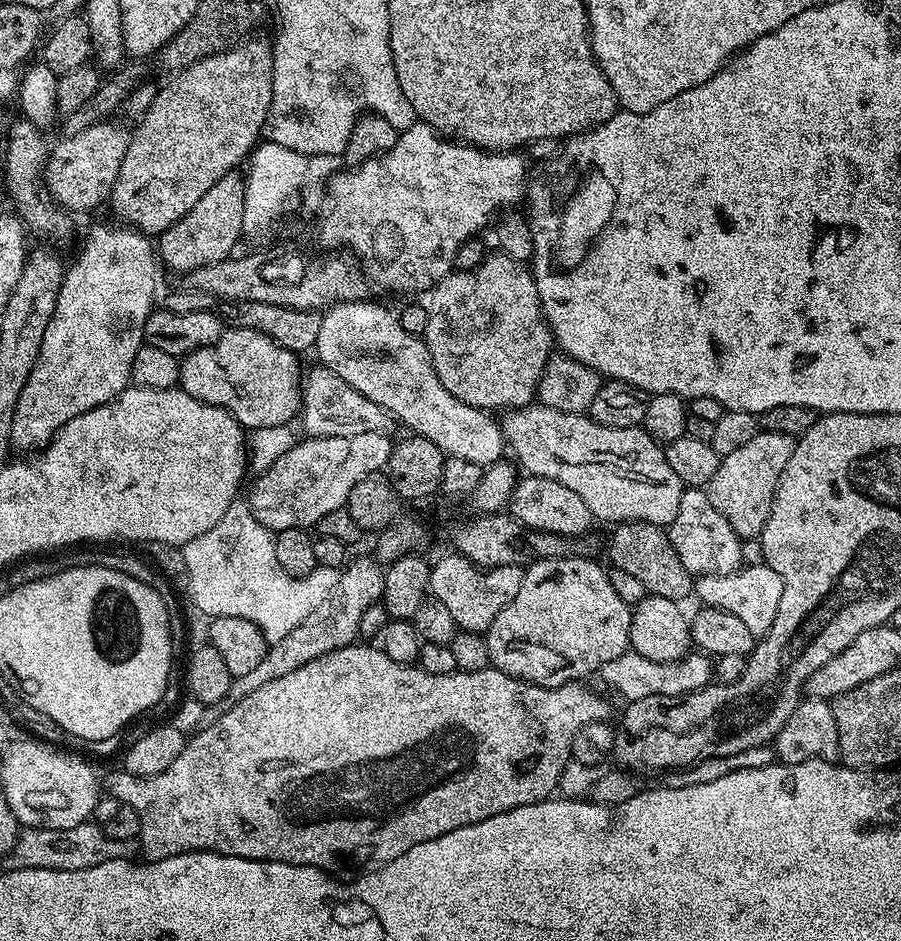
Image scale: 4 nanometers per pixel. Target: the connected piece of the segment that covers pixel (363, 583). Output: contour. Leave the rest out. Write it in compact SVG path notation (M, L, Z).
M360 556L349 559L346 567L340 572L338 582L334 586L334 590L330 590L330 594L326 594L326 598L314 611L307 613L303 622L294 628L286 638L275 641L269 647L268 652L262 658L262 662L258 662L255 670L250 670L250 674L242 674L233 679L229 688L227 699L235 702L246 698L246 694L250 694L254 690L258 690L258 686L266 686L266 682L274 682L274 678L282 678L282 674L290 674L294 670L298 670L298 666L306 666L306 662L314 662L314 658L322 658L322 654L330 654L339 648L347 648L349 644L357 643L360 636L360 623L362 622L362 614L375 604L381 603L384 595L384 573L385 565L379 564L376 560L371 560L368 556Z

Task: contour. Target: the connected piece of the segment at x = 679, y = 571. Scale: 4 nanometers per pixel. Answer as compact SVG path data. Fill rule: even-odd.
M629 520L615 525L611 530L613 532L608 540L608 556L612 559L612 568L626 570L626 574L638 578L645 593L653 596L684 602L687 596L693 595L694 577L686 570L686 566L682 566L682 558L678 558L667 531L661 525Z

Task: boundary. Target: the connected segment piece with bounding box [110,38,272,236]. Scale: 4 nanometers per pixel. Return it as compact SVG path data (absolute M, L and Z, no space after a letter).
M252 39L196 61L157 91L154 102L138 120L140 129L131 133L126 158L122 158L118 178L112 187L110 205L116 211L117 221L145 235L159 236L180 221L219 178L237 169L238 164L249 157L263 133L268 114L272 66L271 43Z

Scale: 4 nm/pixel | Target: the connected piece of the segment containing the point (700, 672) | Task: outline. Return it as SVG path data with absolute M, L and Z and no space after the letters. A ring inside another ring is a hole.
M631 650L623 652L614 662L606 662L598 669L598 676L601 676L614 691L620 696L625 696L625 701L631 702L650 698L651 696L681 696L697 692L699 688L705 688L714 676L714 664L705 653L699 650L689 651L688 655L674 662L650 662L650 658L642 658L642 654Z

